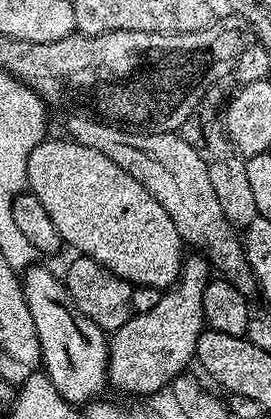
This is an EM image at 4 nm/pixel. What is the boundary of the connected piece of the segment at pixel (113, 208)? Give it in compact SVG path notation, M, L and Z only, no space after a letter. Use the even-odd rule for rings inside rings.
M52 138L37 144L28 156L27 189L38 200L42 200L42 208L46 208L46 216L54 220L54 228L58 228L61 239L76 249L77 255L93 258L98 264L106 267L110 273L131 282L133 286L149 286L161 292L175 284L180 276L182 261L182 243L178 236L178 228L166 216L162 204L130 176L130 172L122 172L114 160L102 156L94 148L86 148L82 144Z

